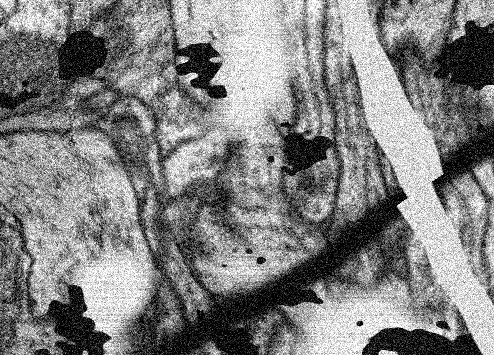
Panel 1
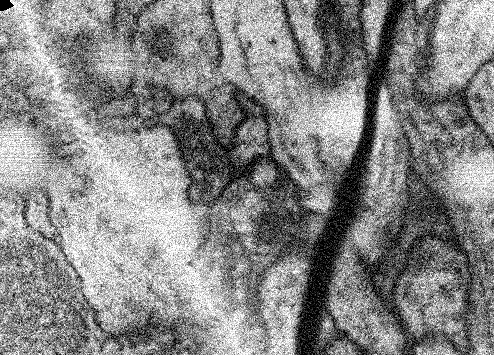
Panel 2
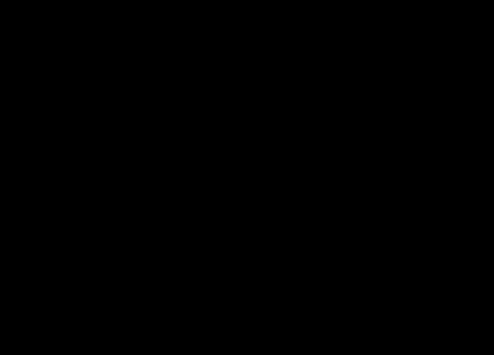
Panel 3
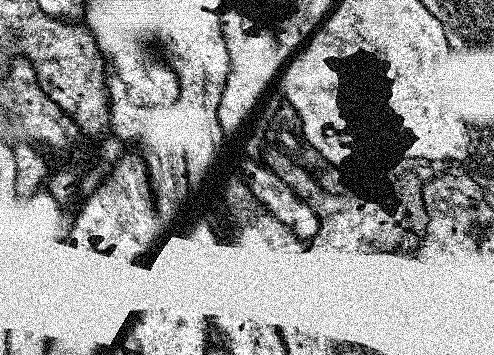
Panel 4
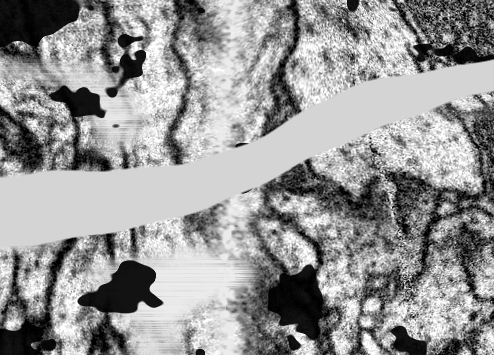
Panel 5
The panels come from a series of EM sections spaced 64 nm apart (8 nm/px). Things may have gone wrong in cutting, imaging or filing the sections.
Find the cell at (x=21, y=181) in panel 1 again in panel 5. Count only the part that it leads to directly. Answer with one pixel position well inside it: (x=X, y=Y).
(x=362, y=59)

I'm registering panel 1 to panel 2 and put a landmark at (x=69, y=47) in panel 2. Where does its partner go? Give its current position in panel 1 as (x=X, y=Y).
(x=25, y=53)

